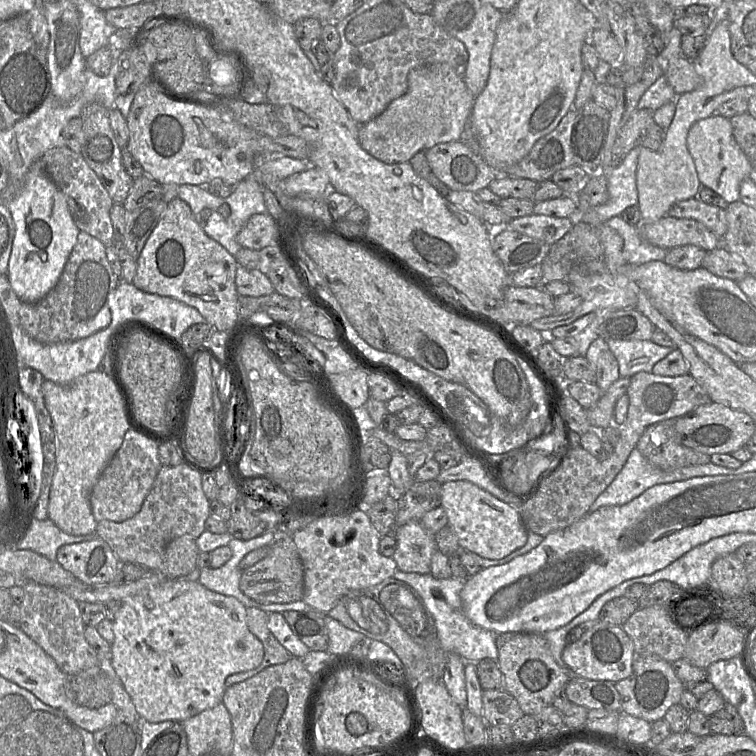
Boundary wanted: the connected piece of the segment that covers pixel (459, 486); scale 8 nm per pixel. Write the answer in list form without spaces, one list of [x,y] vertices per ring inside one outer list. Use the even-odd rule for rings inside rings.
[[[469,481],[443,483],[440,506],[447,514],[448,526],[457,535],[460,547],[482,558],[500,560],[523,547],[527,542],[529,532],[518,509]]]

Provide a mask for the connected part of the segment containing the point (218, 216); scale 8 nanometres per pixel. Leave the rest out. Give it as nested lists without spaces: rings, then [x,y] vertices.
[[[254,178],[239,182],[232,194],[219,199],[221,204],[217,213],[211,214],[206,222],[194,216],[205,233],[222,245],[233,256],[242,248],[236,241],[237,234],[253,215],[266,212],[263,187]]]

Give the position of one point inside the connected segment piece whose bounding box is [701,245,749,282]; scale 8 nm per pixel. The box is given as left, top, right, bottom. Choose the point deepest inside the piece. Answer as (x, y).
(720, 261)

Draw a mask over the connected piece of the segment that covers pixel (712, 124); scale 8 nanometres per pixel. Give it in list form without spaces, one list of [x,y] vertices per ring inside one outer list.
[[[715,113],[696,122],[687,135],[687,147],[693,158],[698,179],[728,204],[740,200],[740,184],[755,167],[737,144],[728,118]]]

